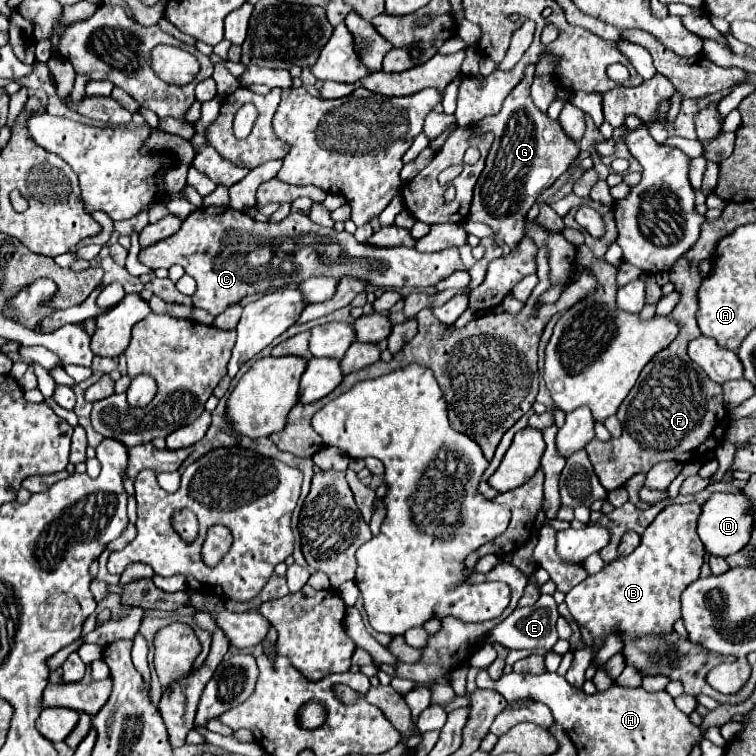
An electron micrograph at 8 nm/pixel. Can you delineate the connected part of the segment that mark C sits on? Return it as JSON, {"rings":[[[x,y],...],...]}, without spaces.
{"rings":[[[201,207],[193,211],[181,225],[181,229],[167,237],[165,241],[159,241],[157,245],[149,249],[139,251],[139,261],[147,265],[149,269],[169,269],[171,265],[181,265],[187,275],[191,275],[197,281],[197,289],[193,293],[193,305],[209,311],[211,315],[219,315],[225,311],[229,303],[239,303],[243,297],[253,293],[265,293],[271,289],[281,289],[289,285],[297,285],[307,281],[309,277],[333,277],[341,281],[343,277],[353,277],[359,281],[365,281],[367,285],[377,287],[431,287],[433,281],[439,281],[441,277],[451,275],[451,271],[465,269],[457,247],[447,247],[437,253],[425,253],[419,255],[413,247],[377,247],[359,243],[351,233],[347,231],[335,231],[327,227],[319,227],[303,213],[289,213],[281,223],[259,223],[253,221],[247,213],[235,211],[231,207]]]}

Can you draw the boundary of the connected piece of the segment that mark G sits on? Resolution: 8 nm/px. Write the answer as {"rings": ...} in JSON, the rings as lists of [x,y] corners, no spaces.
{"rings":[[[529,65],[517,89],[513,89],[505,99],[501,111],[497,115],[477,121],[471,127],[473,135],[493,131],[495,141],[485,159],[485,169],[475,185],[473,203],[467,219],[489,225],[509,249],[513,249],[523,239],[525,215],[537,201],[541,191],[551,187],[579,155],[579,145],[563,133],[559,121],[549,119],[547,113],[541,113],[533,105],[529,97],[533,73],[535,67]]]}

